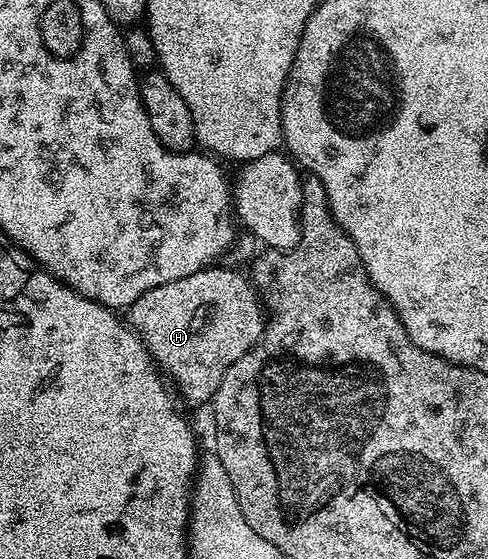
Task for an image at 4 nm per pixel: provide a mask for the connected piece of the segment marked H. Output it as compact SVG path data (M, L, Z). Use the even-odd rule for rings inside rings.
M207 267L192 275L184 275L184 279L172 279L172 283L152 287L152 291L144 291L144 295L140 295L128 310L128 324L145 343L154 364L169 378L173 388L179 389L181 400L191 401L194 405L213 402L220 379L224 379L224 371L228 371L240 355L261 342L268 320L253 280L234 269L218 268Z

